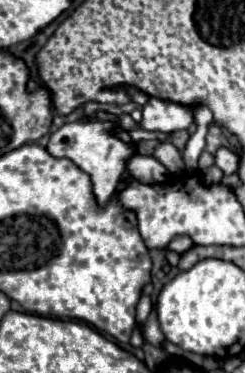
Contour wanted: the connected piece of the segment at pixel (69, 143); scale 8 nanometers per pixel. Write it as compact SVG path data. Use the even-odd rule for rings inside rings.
M83 119L75 123L65 123L49 137L49 145L47 145L47 151L53 157L71 159L79 169L83 169L89 175L93 185L93 195L99 207L105 207L109 203L109 199L115 193L117 181L125 171L125 161L135 153L131 145L121 143L117 137L113 137L111 129L115 125L117 125L115 121L83 121Z

